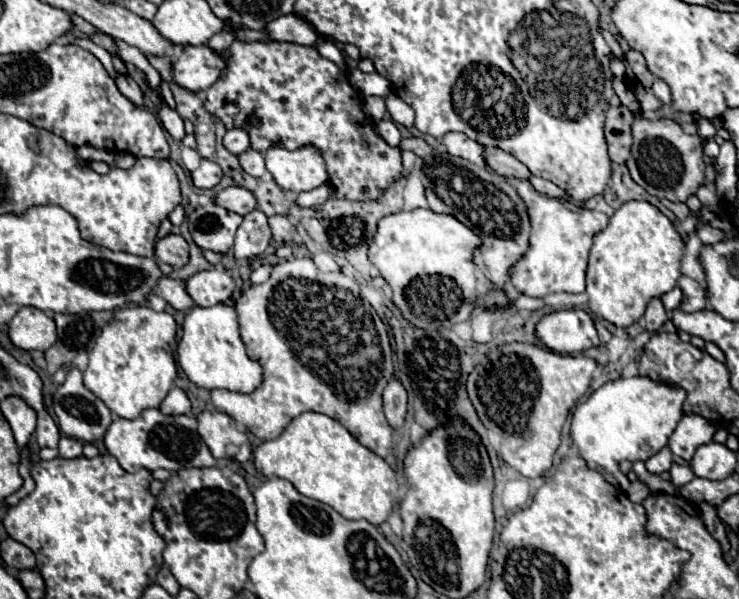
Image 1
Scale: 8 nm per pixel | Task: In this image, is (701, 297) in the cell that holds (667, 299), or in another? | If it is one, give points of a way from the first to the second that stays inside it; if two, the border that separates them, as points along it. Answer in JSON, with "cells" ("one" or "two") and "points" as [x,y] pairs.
{"cells":"two","points":[[677,285],[679,285],[679,288],[681,288],[681,292],[683,292],[683,299],[681,300],[681,304],[679,304],[678,309]]}

